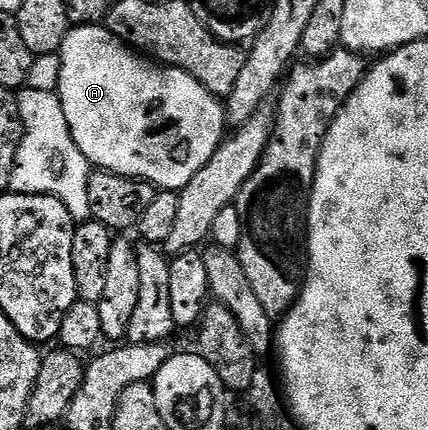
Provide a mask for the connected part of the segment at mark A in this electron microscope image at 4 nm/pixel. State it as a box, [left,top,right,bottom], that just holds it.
[58,23,226,191]

